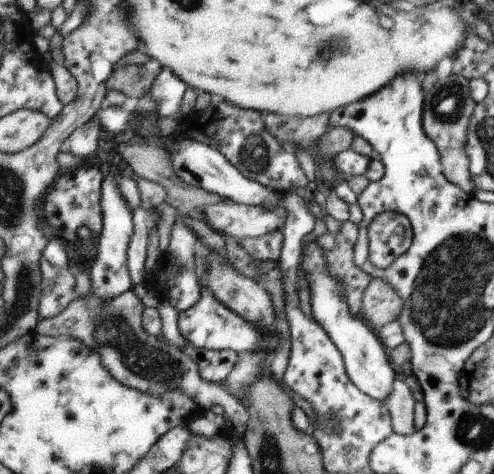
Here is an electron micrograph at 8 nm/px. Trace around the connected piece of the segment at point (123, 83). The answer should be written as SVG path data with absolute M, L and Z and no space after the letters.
M127 64L119 66L107 81L108 90L118 90L129 98L142 99L147 92L152 90L156 76L149 72L145 66Z

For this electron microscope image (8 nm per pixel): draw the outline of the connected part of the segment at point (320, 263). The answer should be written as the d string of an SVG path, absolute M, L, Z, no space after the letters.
M316 240L303 246L301 268L310 291L313 317L325 328L329 338L343 353L346 371L353 384L373 400L383 403L383 400L387 400L385 396L389 396L391 392L395 378L393 368L389 364L390 360L385 355L384 346L376 336L376 332L365 324L360 316L353 316L345 296L345 284L329 274L325 254L327 250L323 250Z

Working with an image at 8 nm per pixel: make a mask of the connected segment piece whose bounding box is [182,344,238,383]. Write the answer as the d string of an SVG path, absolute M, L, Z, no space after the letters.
M191 344L184 346L182 350L197 362L201 376L209 382L223 382L238 364L238 352L234 350L203 349Z

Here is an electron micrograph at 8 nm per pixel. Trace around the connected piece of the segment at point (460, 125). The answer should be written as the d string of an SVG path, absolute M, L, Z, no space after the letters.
M449 73L448 76L438 78L431 88L424 93L421 124L425 136L435 144L439 153L441 174L447 182L457 185L466 193L472 193L475 181L468 168L471 161L467 153L468 122L476 106L469 96L469 80L465 77Z

